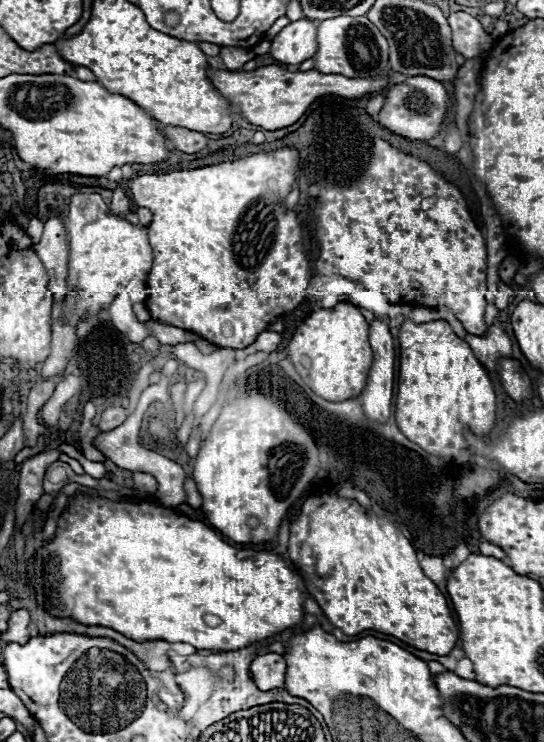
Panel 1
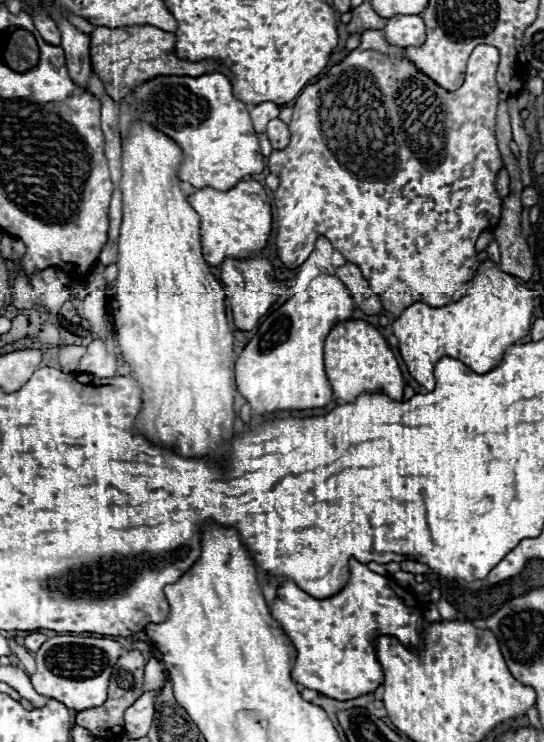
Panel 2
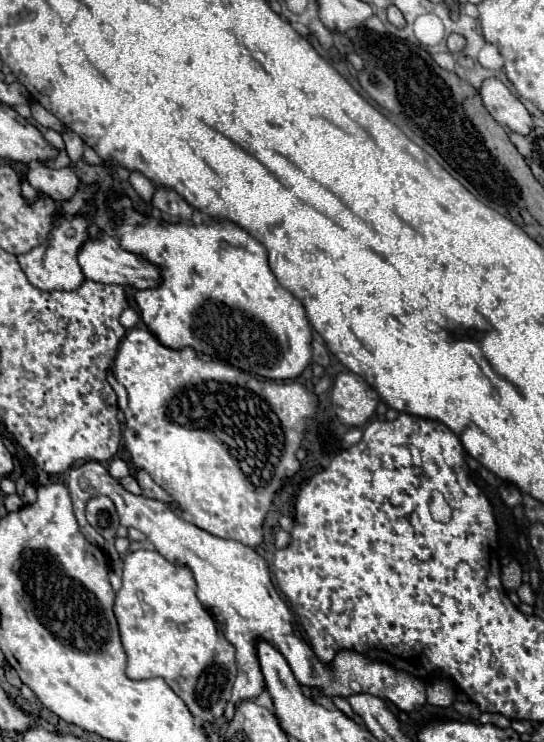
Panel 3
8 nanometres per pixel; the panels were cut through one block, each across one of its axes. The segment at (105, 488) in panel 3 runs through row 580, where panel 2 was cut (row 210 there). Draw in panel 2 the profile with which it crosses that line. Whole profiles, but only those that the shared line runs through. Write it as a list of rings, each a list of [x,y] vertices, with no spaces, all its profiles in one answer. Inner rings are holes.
[[[256,180],[238,182],[228,192],[200,188],[198,192],[190,194],[188,200],[200,214],[202,250],[210,266],[222,264],[226,258],[252,258],[256,252],[264,250],[272,232],[272,206],[260,182]]]

